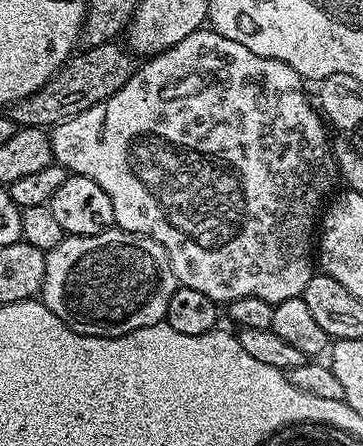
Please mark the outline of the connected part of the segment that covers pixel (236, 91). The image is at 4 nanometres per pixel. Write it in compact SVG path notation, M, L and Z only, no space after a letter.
M209 27L197 29L182 42L175 43L157 56L150 56L144 63L146 65L138 64L134 68L131 79L127 79L115 95L52 126L49 142L54 162L70 174L99 183L99 187L103 187L111 198L111 207L115 207L114 226L158 241L167 251L173 273L184 288L203 291L203 295L218 303L254 297L267 299L275 306L280 301L301 296L315 272L315 234L319 229L319 218L331 194L338 188L336 185L339 185L330 130L310 94L309 97L305 94L306 82L286 61L255 55L255 51L247 51L243 43L235 43L235 39L227 39Z

